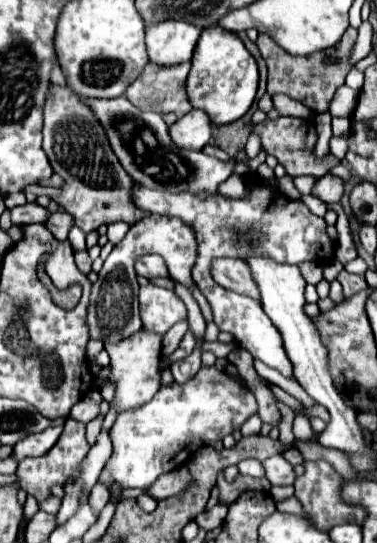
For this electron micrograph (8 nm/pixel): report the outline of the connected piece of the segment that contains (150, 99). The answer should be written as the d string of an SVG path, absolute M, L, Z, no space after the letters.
M148 63L144 73L126 89L126 97L138 109L152 109L154 113L178 113L186 115L192 105L186 97L186 77L190 63L180 63L174 67L160 67Z

